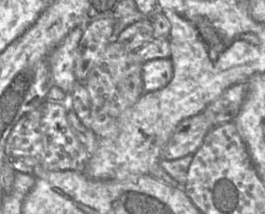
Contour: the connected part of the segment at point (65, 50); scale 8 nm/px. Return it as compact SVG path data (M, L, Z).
M85 25L70 31L70 33L57 45L49 56L49 68L53 84L70 95L78 80L74 73L77 49L84 32Z

